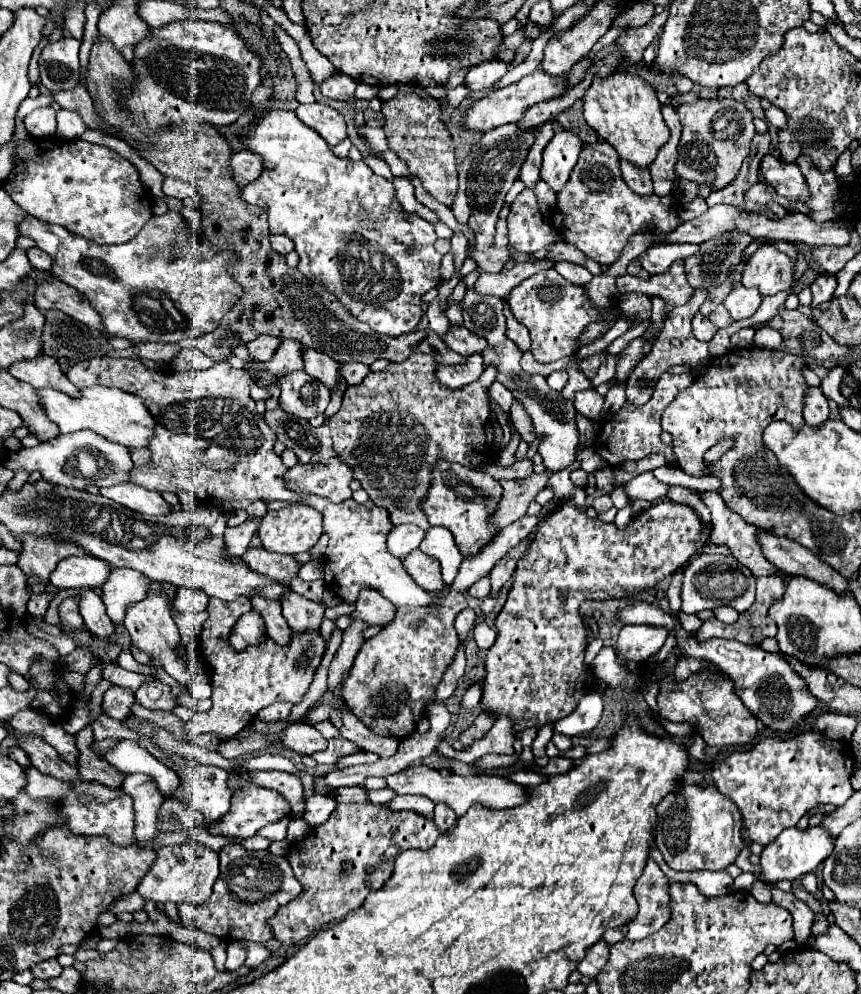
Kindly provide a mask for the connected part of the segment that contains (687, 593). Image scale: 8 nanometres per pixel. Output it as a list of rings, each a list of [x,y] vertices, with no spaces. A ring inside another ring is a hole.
[[[698,554],[684,568],[684,584],[682,584],[682,612],[696,614],[700,610],[714,610],[718,606],[732,606],[738,612],[744,612],[752,606],[756,592],[756,576],[742,568],[730,568],[730,556],[718,554]]]

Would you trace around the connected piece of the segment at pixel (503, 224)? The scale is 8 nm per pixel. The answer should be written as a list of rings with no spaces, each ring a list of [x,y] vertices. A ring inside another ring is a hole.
[[[500,219],[496,222],[496,236],[494,236],[494,246],[496,248],[506,248],[508,246],[508,228],[506,219]]]

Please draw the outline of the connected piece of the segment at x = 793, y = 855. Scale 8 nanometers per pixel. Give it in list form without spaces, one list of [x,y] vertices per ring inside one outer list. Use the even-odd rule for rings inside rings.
[[[818,826],[806,828],[806,830],[788,828],[772,844],[764,846],[764,850],[760,854],[762,856],[762,872],[758,876],[754,876],[752,872],[742,872],[740,876],[734,878],[733,888],[749,891],[757,881],[780,882],[780,880],[802,878],[804,874],[812,872],[822,860],[826,860],[832,854],[832,848],[834,848],[834,840],[828,836],[828,832],[822,832],[822,828],[818,828]]]

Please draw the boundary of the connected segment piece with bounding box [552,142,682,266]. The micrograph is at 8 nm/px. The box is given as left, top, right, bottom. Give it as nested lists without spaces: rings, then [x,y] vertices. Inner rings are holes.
[[[596,142],[582,148],[570,180],[558,192],[552,228],[564,242],[574,244],[588,258],[610,266],[622,256],[630,238],[636,234],[650,234],[654,238],[650,246],[668,244],[664,238],[668,238],[668,234],[682,224],[678,206],[680,202],[676,192],[670,192],[668,196],[640,196],[632,192],[622,180],[616,150],[608,142]]]

